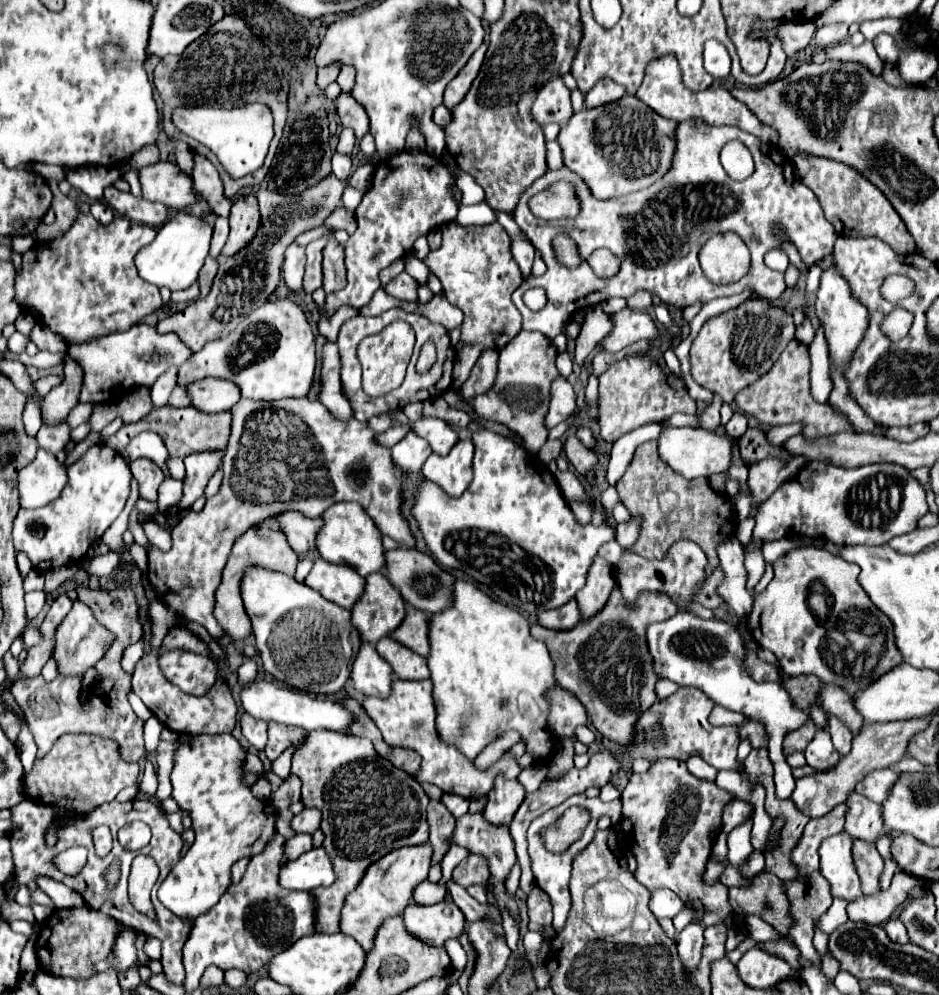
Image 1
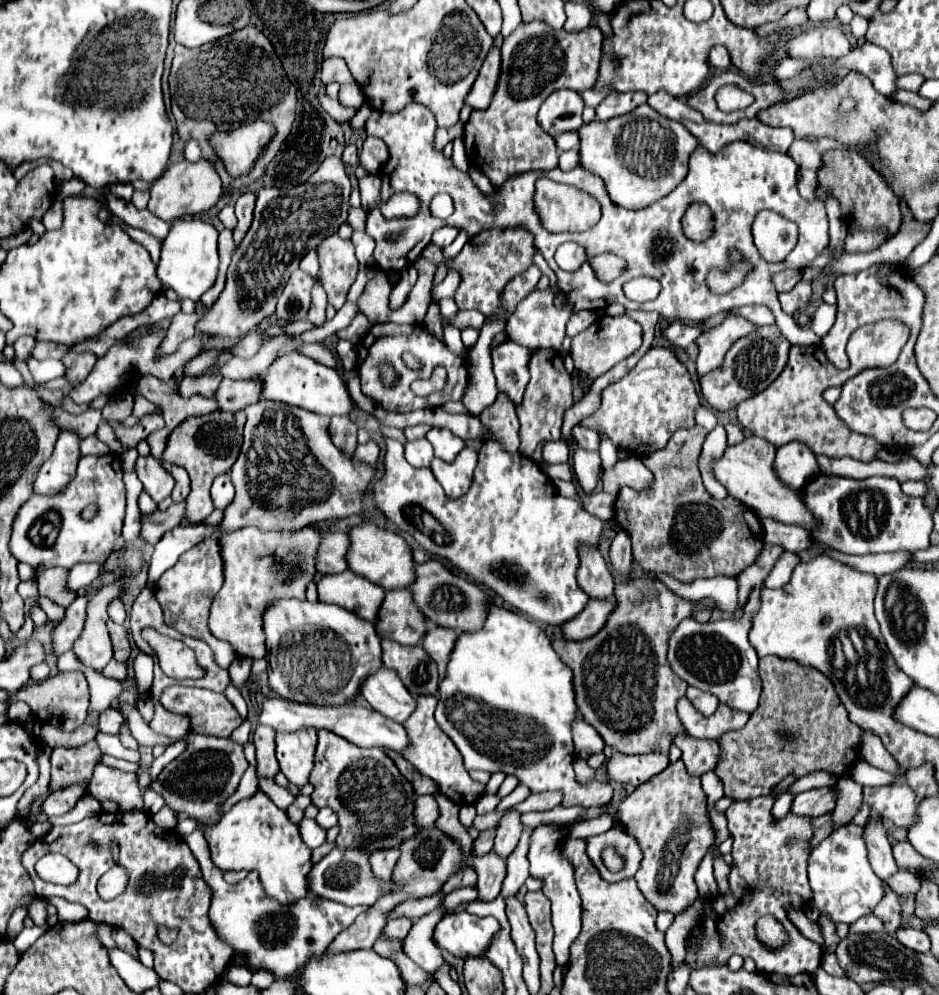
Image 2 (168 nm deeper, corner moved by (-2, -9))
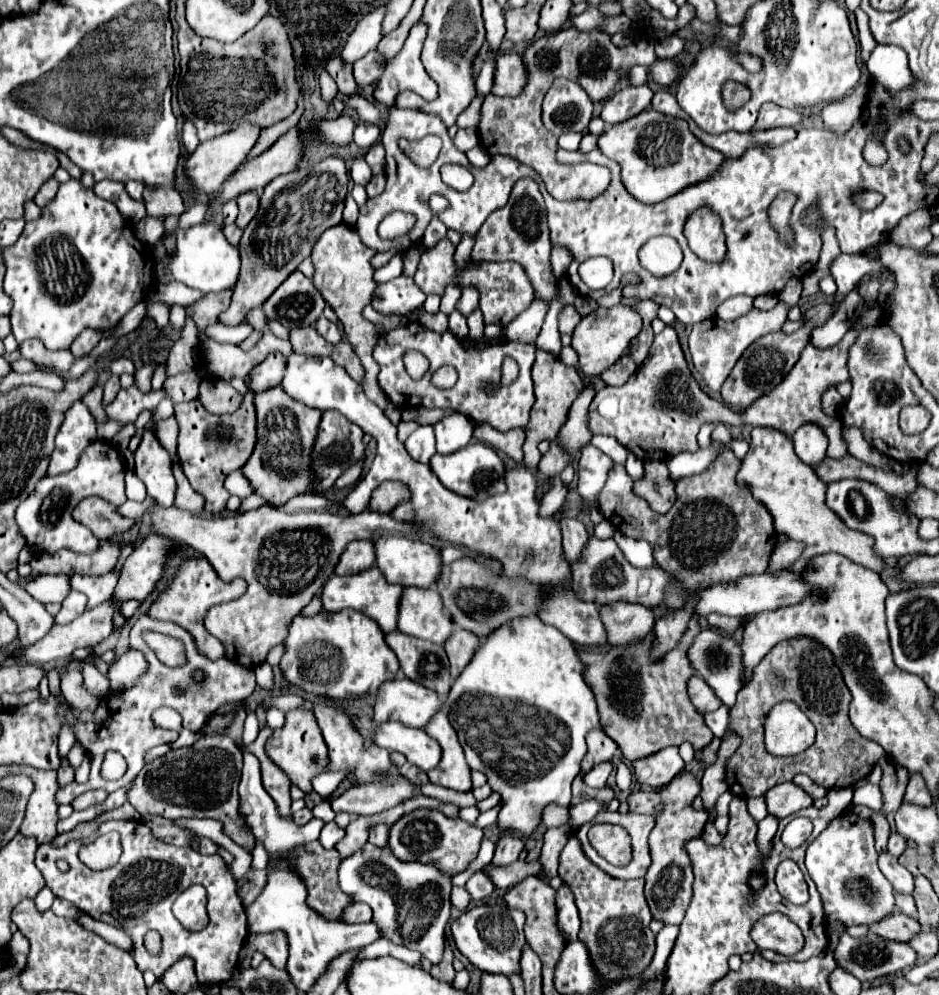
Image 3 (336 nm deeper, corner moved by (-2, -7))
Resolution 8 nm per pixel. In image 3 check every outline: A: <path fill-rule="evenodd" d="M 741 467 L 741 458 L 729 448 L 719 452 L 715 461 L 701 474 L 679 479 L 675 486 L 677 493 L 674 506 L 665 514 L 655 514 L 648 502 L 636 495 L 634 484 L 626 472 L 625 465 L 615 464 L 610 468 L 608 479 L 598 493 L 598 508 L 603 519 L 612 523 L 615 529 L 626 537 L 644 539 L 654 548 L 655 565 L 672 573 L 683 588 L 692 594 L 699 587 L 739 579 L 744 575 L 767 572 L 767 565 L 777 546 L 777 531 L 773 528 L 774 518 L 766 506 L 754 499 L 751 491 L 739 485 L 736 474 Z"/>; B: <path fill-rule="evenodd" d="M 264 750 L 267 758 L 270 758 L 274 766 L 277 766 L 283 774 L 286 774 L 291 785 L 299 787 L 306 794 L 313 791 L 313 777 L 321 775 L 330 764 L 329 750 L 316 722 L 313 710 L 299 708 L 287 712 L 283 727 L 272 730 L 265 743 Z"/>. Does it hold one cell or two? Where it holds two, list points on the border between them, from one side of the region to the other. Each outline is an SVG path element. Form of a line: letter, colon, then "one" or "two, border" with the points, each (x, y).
A: one
B: one

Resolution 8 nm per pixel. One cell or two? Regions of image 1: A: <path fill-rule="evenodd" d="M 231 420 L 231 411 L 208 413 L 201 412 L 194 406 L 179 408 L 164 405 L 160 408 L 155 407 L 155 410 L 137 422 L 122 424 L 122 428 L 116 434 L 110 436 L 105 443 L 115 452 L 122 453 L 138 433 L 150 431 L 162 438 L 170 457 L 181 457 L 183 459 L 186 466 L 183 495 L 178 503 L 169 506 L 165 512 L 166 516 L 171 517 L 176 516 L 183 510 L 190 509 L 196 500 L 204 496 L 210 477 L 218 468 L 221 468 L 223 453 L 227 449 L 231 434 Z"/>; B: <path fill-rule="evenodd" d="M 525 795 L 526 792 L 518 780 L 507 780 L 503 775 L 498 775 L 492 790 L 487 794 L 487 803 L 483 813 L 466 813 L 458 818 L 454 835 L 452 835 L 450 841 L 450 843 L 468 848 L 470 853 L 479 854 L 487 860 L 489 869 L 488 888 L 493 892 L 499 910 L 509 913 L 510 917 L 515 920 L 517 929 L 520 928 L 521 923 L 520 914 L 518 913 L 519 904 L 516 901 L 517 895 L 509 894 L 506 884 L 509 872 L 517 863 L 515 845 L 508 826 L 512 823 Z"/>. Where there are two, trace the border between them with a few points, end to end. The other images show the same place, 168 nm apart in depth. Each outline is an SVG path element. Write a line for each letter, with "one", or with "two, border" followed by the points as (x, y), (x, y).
A: two, border (223, 452), (200, 451), (187, 455), (183, 459)
B: two, border (483, 813), (483, 817), (489, 823), (499, 826), (505, 824), (507, 826)

